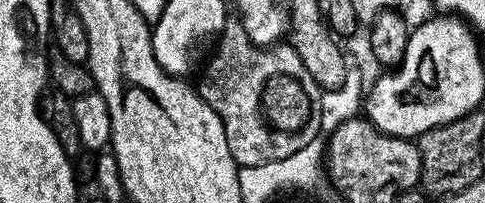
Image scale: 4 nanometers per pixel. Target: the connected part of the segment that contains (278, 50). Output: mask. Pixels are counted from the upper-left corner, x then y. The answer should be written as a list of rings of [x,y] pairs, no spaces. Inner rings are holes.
[[[229,17],[217,38],[213,54],[206,60],[204,67],[203,78],[197,81],[197,88],[205,103],[209,104],[222,120],[229,142],[229,155],[233,155],[236,165],[257,167],[261,163],[289,159],[293,151],[301,151],[302,147],[307,147],[309,143],[320,138],[323,90],[289,43],[256,47],[244,31],[242,21],[237,17]],[[273,77],[292,77],[295,81],[301,81],[309,97],[311,115],[297,133],[281,133],[277,129],[272,129],[263,116],[264,87]]]

